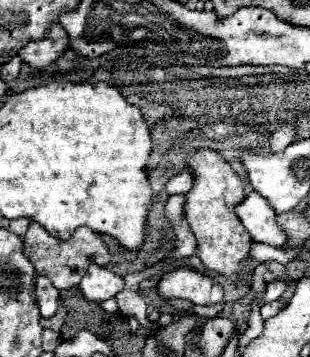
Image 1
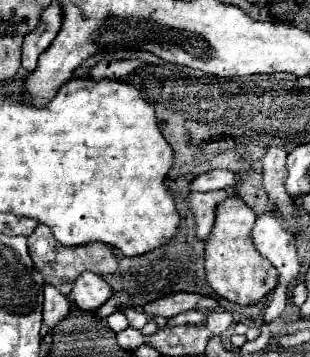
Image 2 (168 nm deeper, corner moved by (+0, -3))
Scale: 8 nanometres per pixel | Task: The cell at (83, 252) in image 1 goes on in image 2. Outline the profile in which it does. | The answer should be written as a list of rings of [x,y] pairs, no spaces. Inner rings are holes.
[[[38,224],[38,228],[30,234],[28,238],[28,248],[30,248],[30,256],[34,260],[34,266],[44,274],[44,280],[46,284],[52,284],[54,288],[58,288],[62,294],[70,294],[72,290],[72,284],[74,280],[84,272],[84,270],[90,270],[94,274],[100,274],[100,276],[108,276],[108,274],[114,274],[116,268],[118,268],[118,260],[116,256],[112,254],[112,248],[104,242],[94,242],[94,244],[86,244],[86,246],[76,246],[76,248],[68,248],[68,246],[62,246],[54,234],[50,232],[48,226],[44,224]]]

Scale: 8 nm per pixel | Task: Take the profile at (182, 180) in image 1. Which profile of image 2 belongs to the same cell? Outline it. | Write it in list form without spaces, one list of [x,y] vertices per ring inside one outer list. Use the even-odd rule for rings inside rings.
[[[208,170],[204,174],[200,174],[194,182],[192,182],[192,190],[194,192],[208,192],[208,190],[220,190],[220,188],[228,188],[228,186],[236,186],[240,174],[232,172],[232,170]]]

